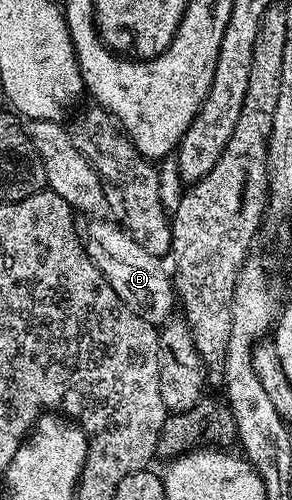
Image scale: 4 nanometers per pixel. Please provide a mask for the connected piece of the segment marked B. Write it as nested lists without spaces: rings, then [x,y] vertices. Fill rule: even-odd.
[[[90,218],[86,225],[81,225],[82,245],[88,258],[92,258],[94,265],[104,274],[108,286],[112,286],[118,297],[140,314],[140,318],[155,326],[167,323],[172,316],[170,311],[176,308],[176,289],[171,273],[168,268],[166,273],[162,265],[165,263],[159,257],[148,254],[148,250],[144,250],[144,246],[140,246],[140,242],[136,242],[121,223],[113,224],[102,219],[106,218]]]

